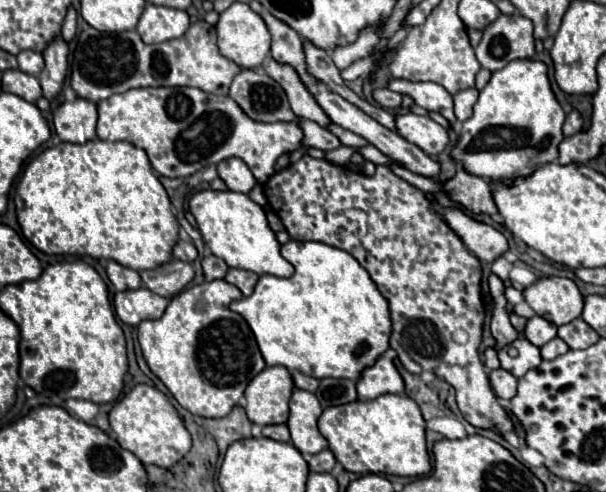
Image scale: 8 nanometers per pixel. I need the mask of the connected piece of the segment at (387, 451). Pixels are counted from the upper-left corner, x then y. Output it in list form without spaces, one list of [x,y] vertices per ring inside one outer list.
[[[383,394],[369,402],[353,402],[327,408],[319,418],[319,430],[341,466],[355,474],[427,476],[431,472],[425,444],[425,420],[421,410],[407,396]]]

